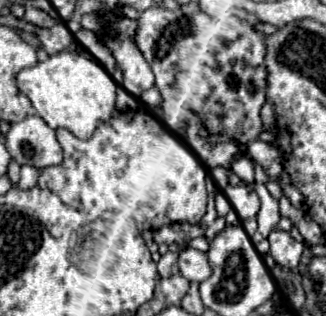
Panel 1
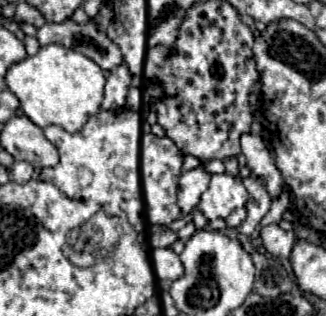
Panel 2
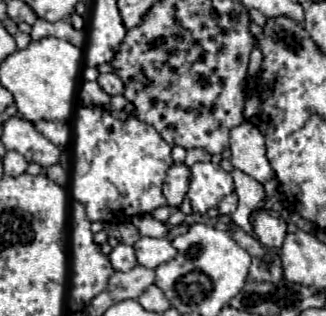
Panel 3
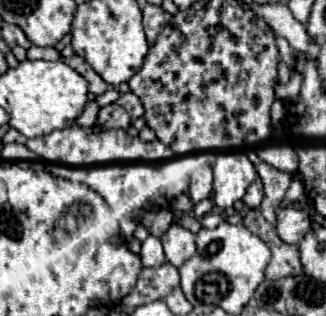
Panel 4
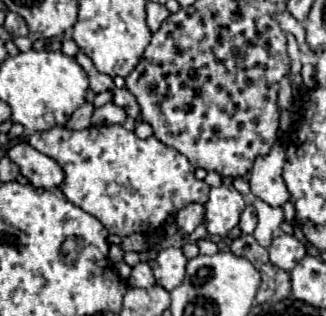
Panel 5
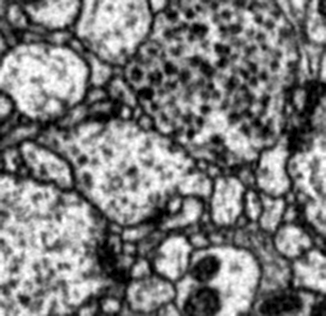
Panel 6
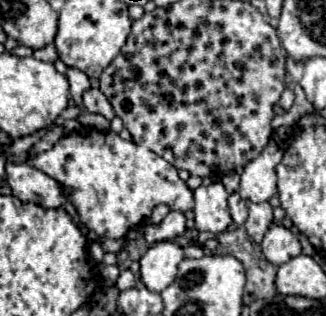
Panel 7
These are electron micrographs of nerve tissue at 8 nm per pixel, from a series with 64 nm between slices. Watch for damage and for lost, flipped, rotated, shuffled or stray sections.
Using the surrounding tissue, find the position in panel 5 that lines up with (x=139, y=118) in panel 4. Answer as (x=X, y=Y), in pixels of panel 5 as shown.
(x=141, y=116)

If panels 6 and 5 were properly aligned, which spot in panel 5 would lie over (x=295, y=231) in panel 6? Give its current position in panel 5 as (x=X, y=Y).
(x=291, y=242)

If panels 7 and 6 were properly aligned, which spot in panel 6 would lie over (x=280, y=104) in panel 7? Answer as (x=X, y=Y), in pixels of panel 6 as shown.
(x=299, y=99)

